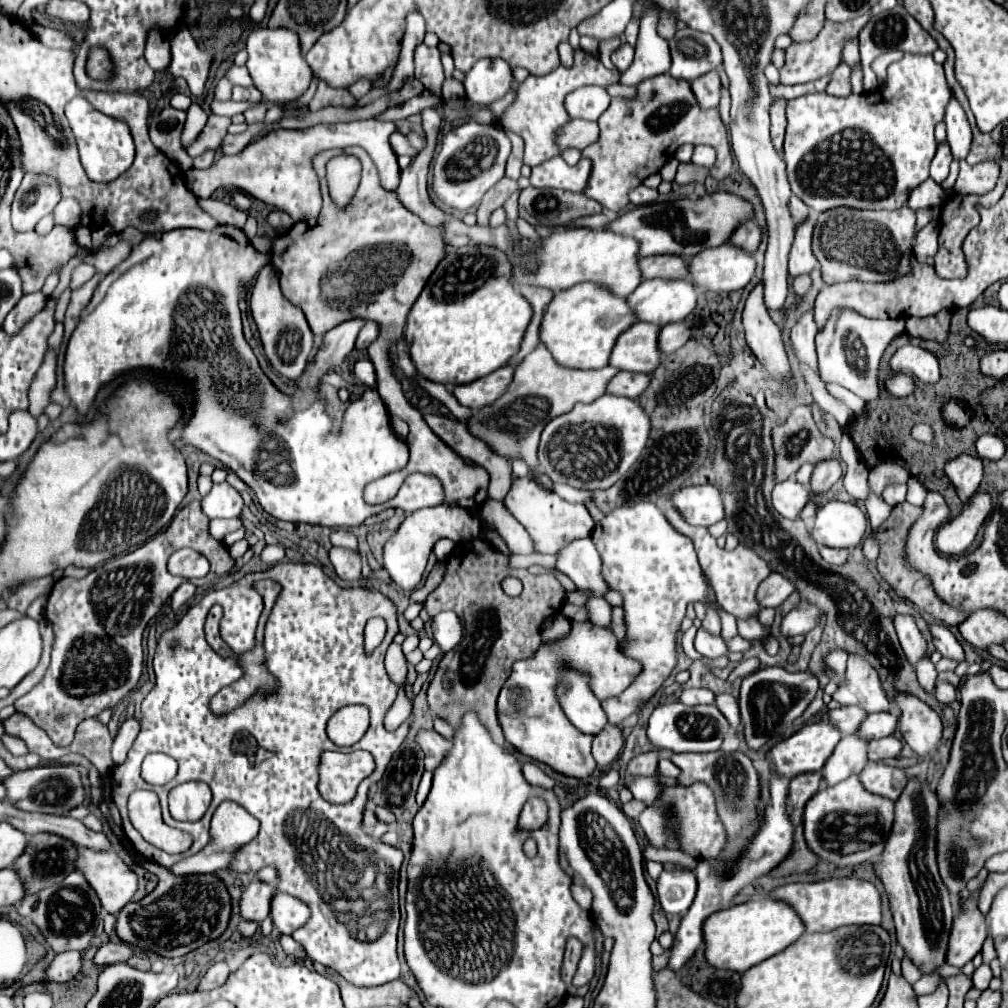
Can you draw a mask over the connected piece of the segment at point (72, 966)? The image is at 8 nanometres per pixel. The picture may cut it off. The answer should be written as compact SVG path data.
M79 951L59 953L47 969L47 981L57 981L57 983L71 981L81 971L81 963L83 963L83 955Z

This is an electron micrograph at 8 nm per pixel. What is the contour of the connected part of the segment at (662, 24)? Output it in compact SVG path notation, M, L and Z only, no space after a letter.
M659 9L661 11L661 19L659 19L659 33L661 33L661 37L665 37L665 39L671 39L673 37L673 33L675 33L675 15L671 15L671 13L667 13L667 11L663 11L663 9Z

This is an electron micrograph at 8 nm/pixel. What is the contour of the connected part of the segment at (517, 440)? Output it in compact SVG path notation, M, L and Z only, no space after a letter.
M543 343L537 345L517 367L509 391L497 399L497 403L473 411L467 427L479 439L483 439L495 453L513 459L521 457L531 469L539 467L537 445L543 427L561 413L567 413L575 403L591 403L605 395L609 379L617 375L617 367L603 369L569 369L561 367Z

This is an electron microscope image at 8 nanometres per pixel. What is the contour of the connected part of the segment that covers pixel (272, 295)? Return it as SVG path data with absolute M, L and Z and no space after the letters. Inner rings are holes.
M265 265L259 271L255 285L251 287L249 305L251 305L251 315L257 323L259 335L261 335L265 355L271 361L273 369L279 371L287 379L299 379L299 375L303 375L309 363L309 355L313 349L313 333L305 321L303 311L297 305L293 305L289 299L285 299L279 287L277 271L271 265Z

